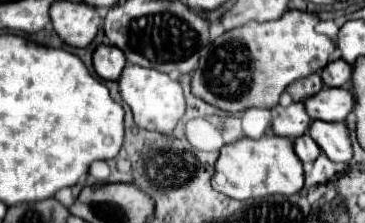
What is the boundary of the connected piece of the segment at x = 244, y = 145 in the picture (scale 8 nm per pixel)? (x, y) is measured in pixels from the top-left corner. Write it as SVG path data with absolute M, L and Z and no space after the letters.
M265 134L259 140L241 138L221 148L211 182L213 188L235 200L263 198L271 194L291 196L303 188L303 164L293 152L293 140L277 134Z

